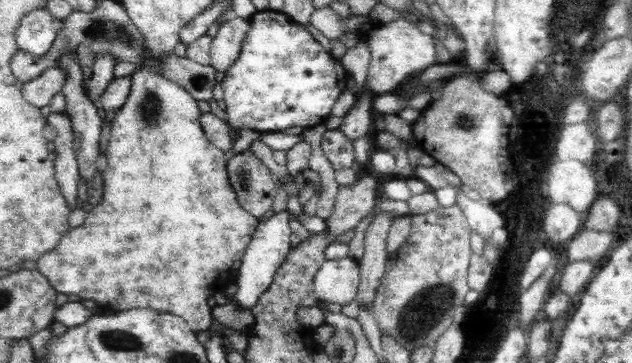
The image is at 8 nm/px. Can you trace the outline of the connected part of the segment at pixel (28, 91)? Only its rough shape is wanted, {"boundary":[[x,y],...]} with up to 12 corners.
{"boundary":[[57,67],[23,83],[31,106],[49,106],[62,93],[64,73]]}

